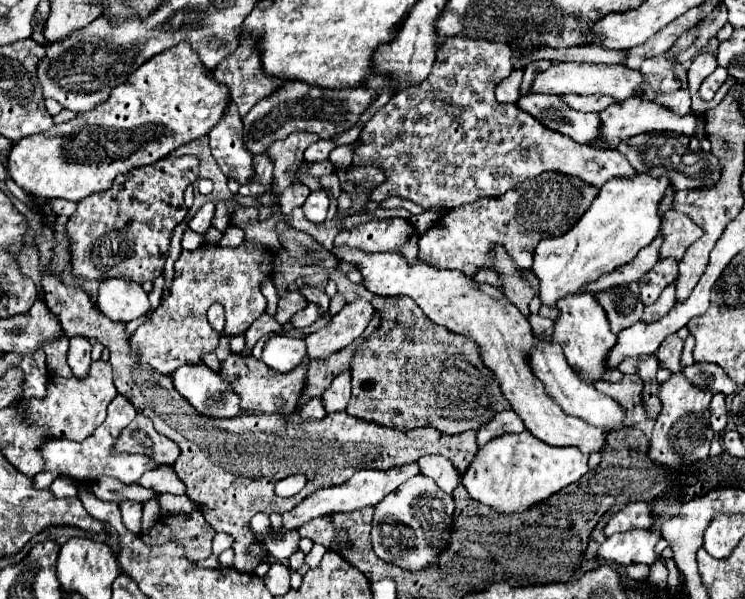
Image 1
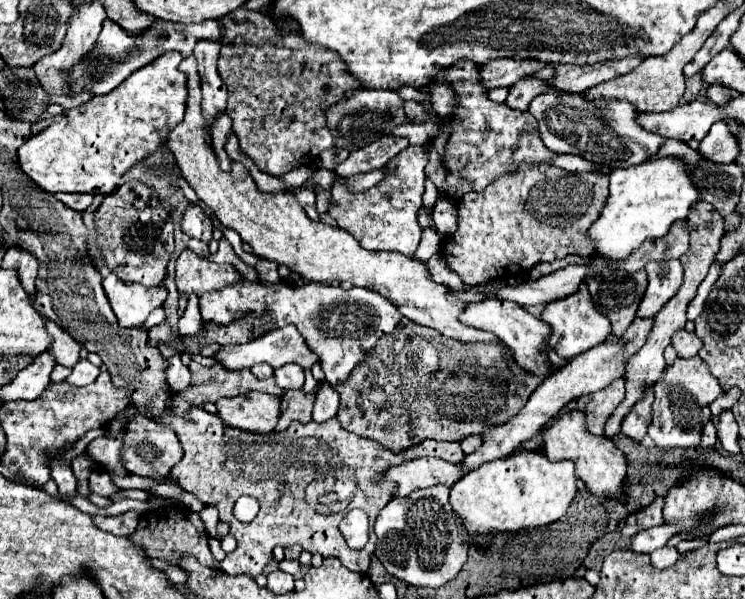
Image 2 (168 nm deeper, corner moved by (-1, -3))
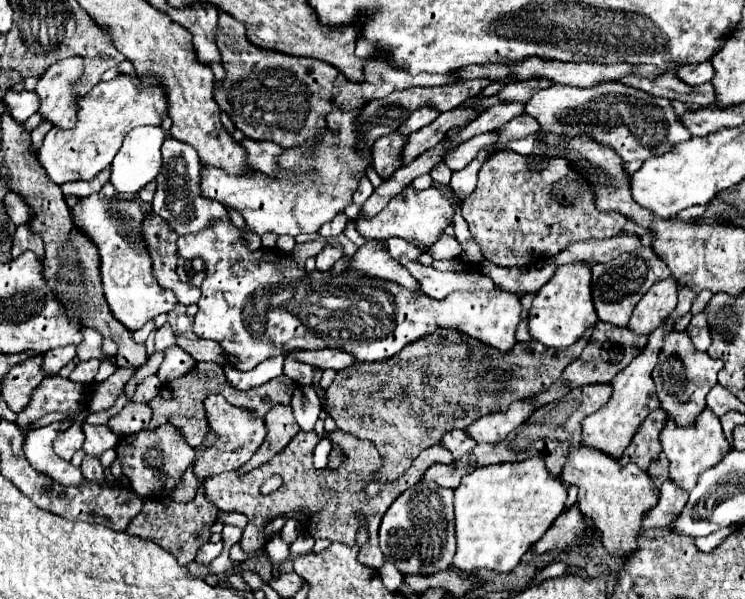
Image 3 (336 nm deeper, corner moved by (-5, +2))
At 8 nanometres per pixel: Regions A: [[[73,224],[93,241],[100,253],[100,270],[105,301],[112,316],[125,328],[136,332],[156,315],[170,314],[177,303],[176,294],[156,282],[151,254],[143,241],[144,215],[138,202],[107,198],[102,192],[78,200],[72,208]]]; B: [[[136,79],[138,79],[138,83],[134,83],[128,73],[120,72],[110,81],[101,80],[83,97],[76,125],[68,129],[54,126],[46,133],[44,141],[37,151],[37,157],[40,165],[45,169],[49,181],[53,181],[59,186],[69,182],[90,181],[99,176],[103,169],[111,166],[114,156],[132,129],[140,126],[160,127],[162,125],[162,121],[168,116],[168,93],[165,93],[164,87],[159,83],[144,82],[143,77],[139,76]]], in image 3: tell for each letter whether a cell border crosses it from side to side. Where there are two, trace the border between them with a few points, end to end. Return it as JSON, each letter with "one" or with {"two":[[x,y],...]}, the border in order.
{"A":"one","B":"one"}

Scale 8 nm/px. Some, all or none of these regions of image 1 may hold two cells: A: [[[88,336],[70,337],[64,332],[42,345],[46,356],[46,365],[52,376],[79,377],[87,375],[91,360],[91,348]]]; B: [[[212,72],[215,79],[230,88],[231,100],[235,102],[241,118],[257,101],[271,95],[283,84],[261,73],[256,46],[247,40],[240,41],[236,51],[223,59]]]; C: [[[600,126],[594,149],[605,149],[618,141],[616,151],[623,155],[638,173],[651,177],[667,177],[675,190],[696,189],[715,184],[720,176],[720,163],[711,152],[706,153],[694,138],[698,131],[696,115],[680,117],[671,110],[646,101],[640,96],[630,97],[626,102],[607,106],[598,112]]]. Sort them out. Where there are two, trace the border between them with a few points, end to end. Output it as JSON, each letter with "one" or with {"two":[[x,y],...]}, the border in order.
{"A":{"two":[[70,337],[66,360],[73,375]]},"B":"one","C":{"two":[[693,136],[663,130],[639,133],[618,141]]}}

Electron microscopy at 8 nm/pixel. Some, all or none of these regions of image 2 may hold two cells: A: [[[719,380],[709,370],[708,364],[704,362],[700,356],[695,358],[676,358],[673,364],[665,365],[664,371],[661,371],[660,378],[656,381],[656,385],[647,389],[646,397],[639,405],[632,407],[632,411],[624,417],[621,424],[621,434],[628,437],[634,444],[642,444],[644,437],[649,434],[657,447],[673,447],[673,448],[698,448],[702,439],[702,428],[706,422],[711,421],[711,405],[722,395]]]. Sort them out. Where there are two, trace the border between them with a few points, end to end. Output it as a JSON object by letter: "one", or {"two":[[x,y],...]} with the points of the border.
{"A":{"two":[[652,388],[652,418],[647,427],[647,433]]}}

